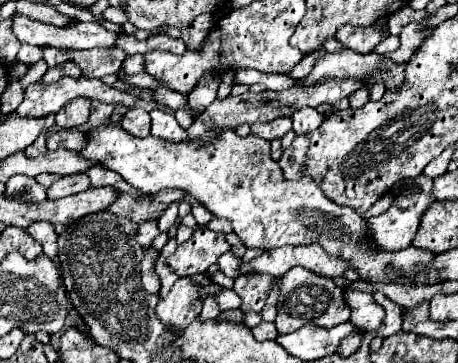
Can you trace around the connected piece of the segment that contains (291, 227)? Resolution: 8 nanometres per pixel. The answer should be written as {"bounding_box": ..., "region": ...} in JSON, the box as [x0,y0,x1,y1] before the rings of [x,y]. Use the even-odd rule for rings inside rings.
{"bounding_box":[83,124,435,284],"region":[[[101,124],[91,128],[89,138],[89,146],[83,148],[83,156],[87,160],[95,160],[121,174],[125,182],[151,196],[163,190],[183,190],[213,216],[229,220],[233,232],[247,248],[273,250],[281,246],[319,244],[329,256],[343,258],[349,268],[373,284],[403,284],[403,280],[387,280],[387,268],[395,268],[397,272],[415,272],[419,264],[435,260],[435,252],[415,246],[399,252],[377,248],[371,242],[367,220],[361,214],[353,208],[331,202],[311,178],[287,180],[279,164],[271,158],[271,144],[255,134],[239,138],[233,130],[227,130],[219,140],[193,146],[153,136],[137,138],[119,126]]]}

